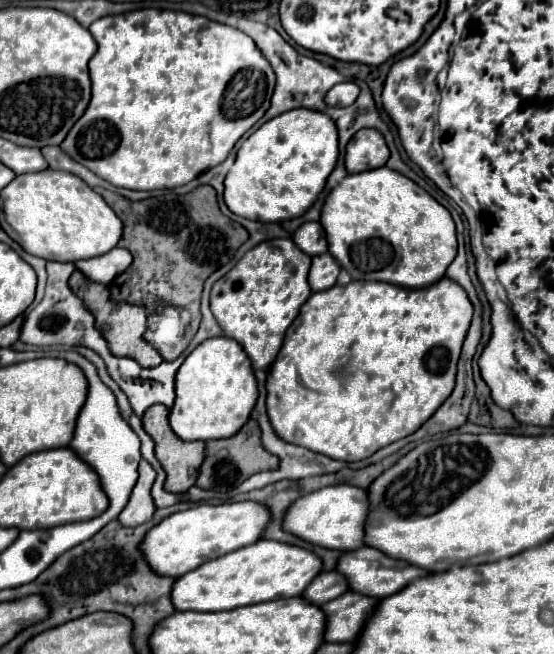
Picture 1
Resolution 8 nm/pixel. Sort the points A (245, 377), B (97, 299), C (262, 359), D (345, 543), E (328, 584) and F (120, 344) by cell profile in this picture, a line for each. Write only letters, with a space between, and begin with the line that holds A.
A
B F
C
D
E

